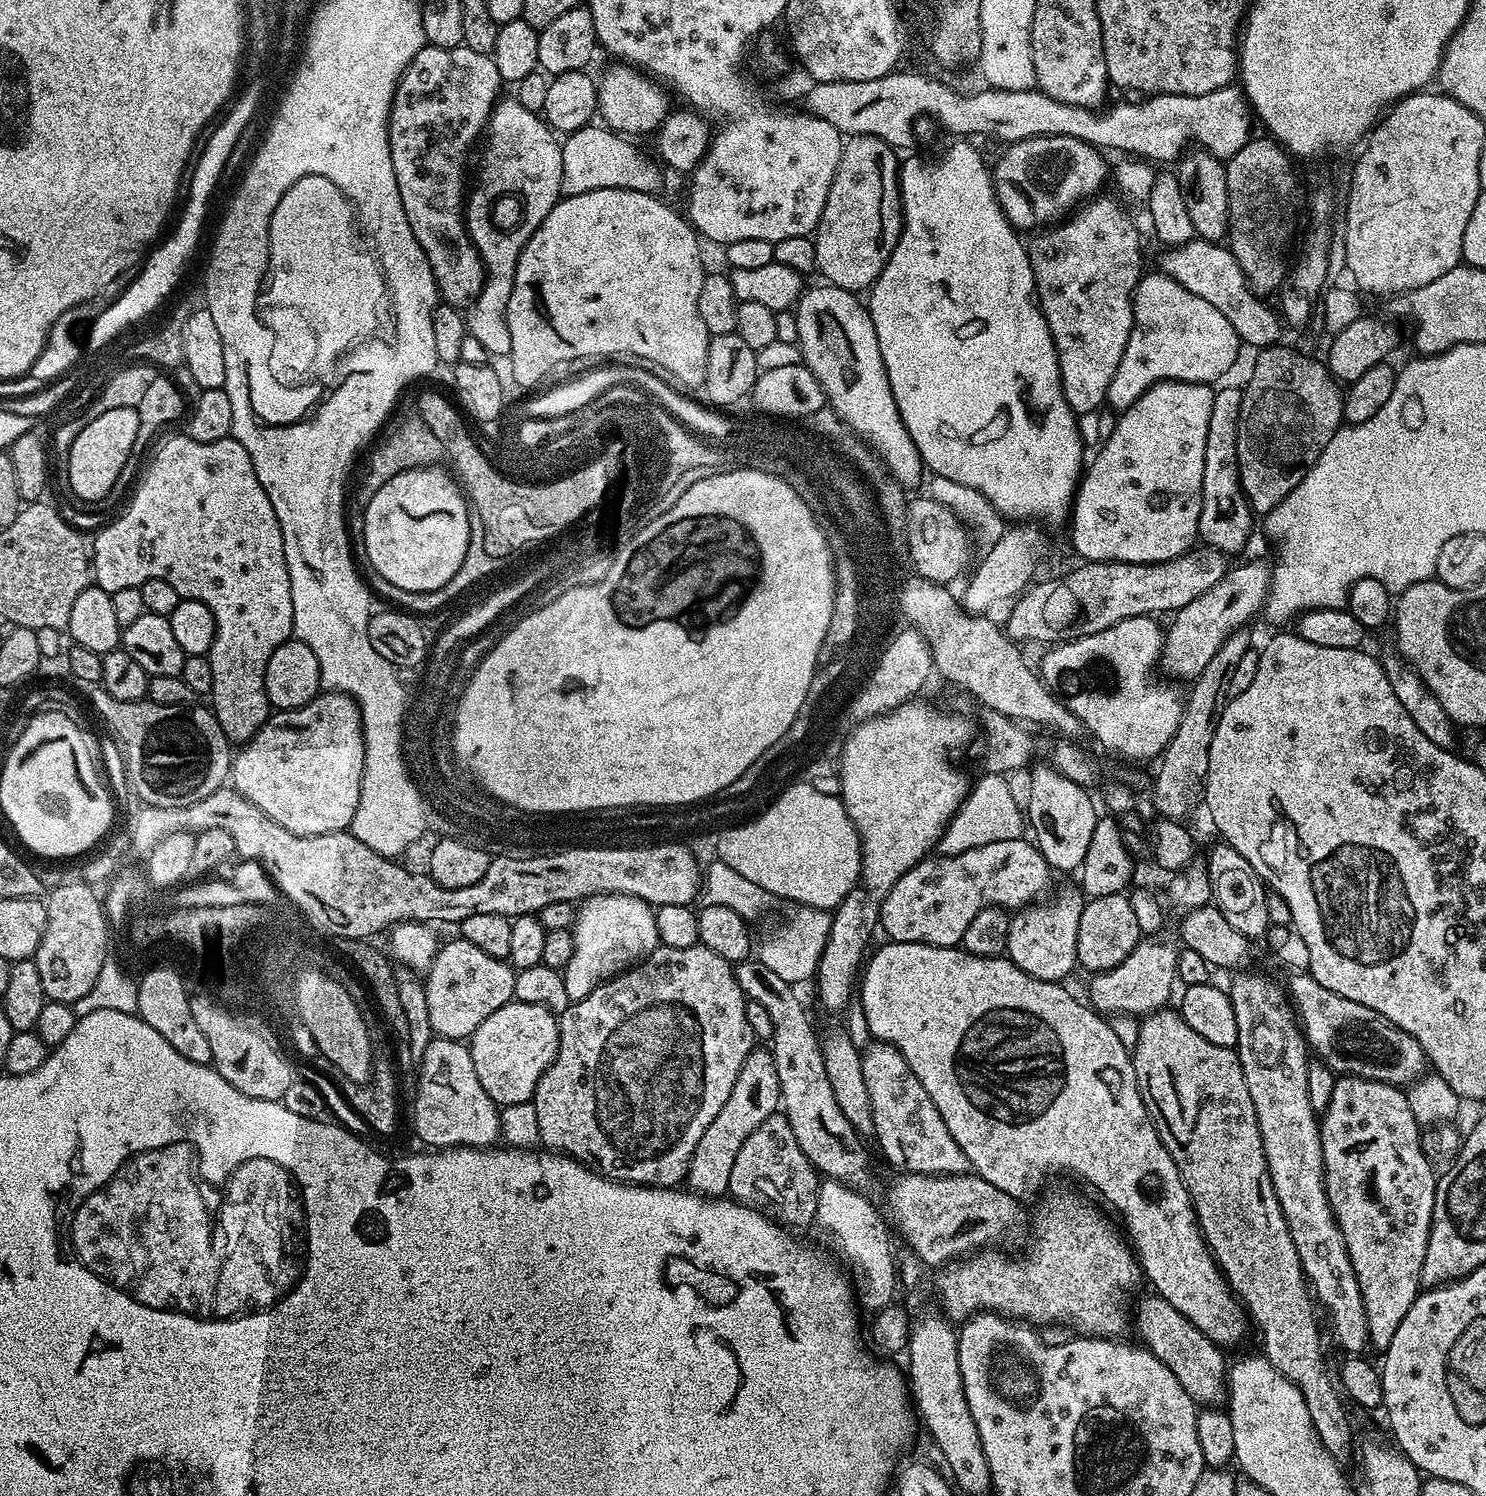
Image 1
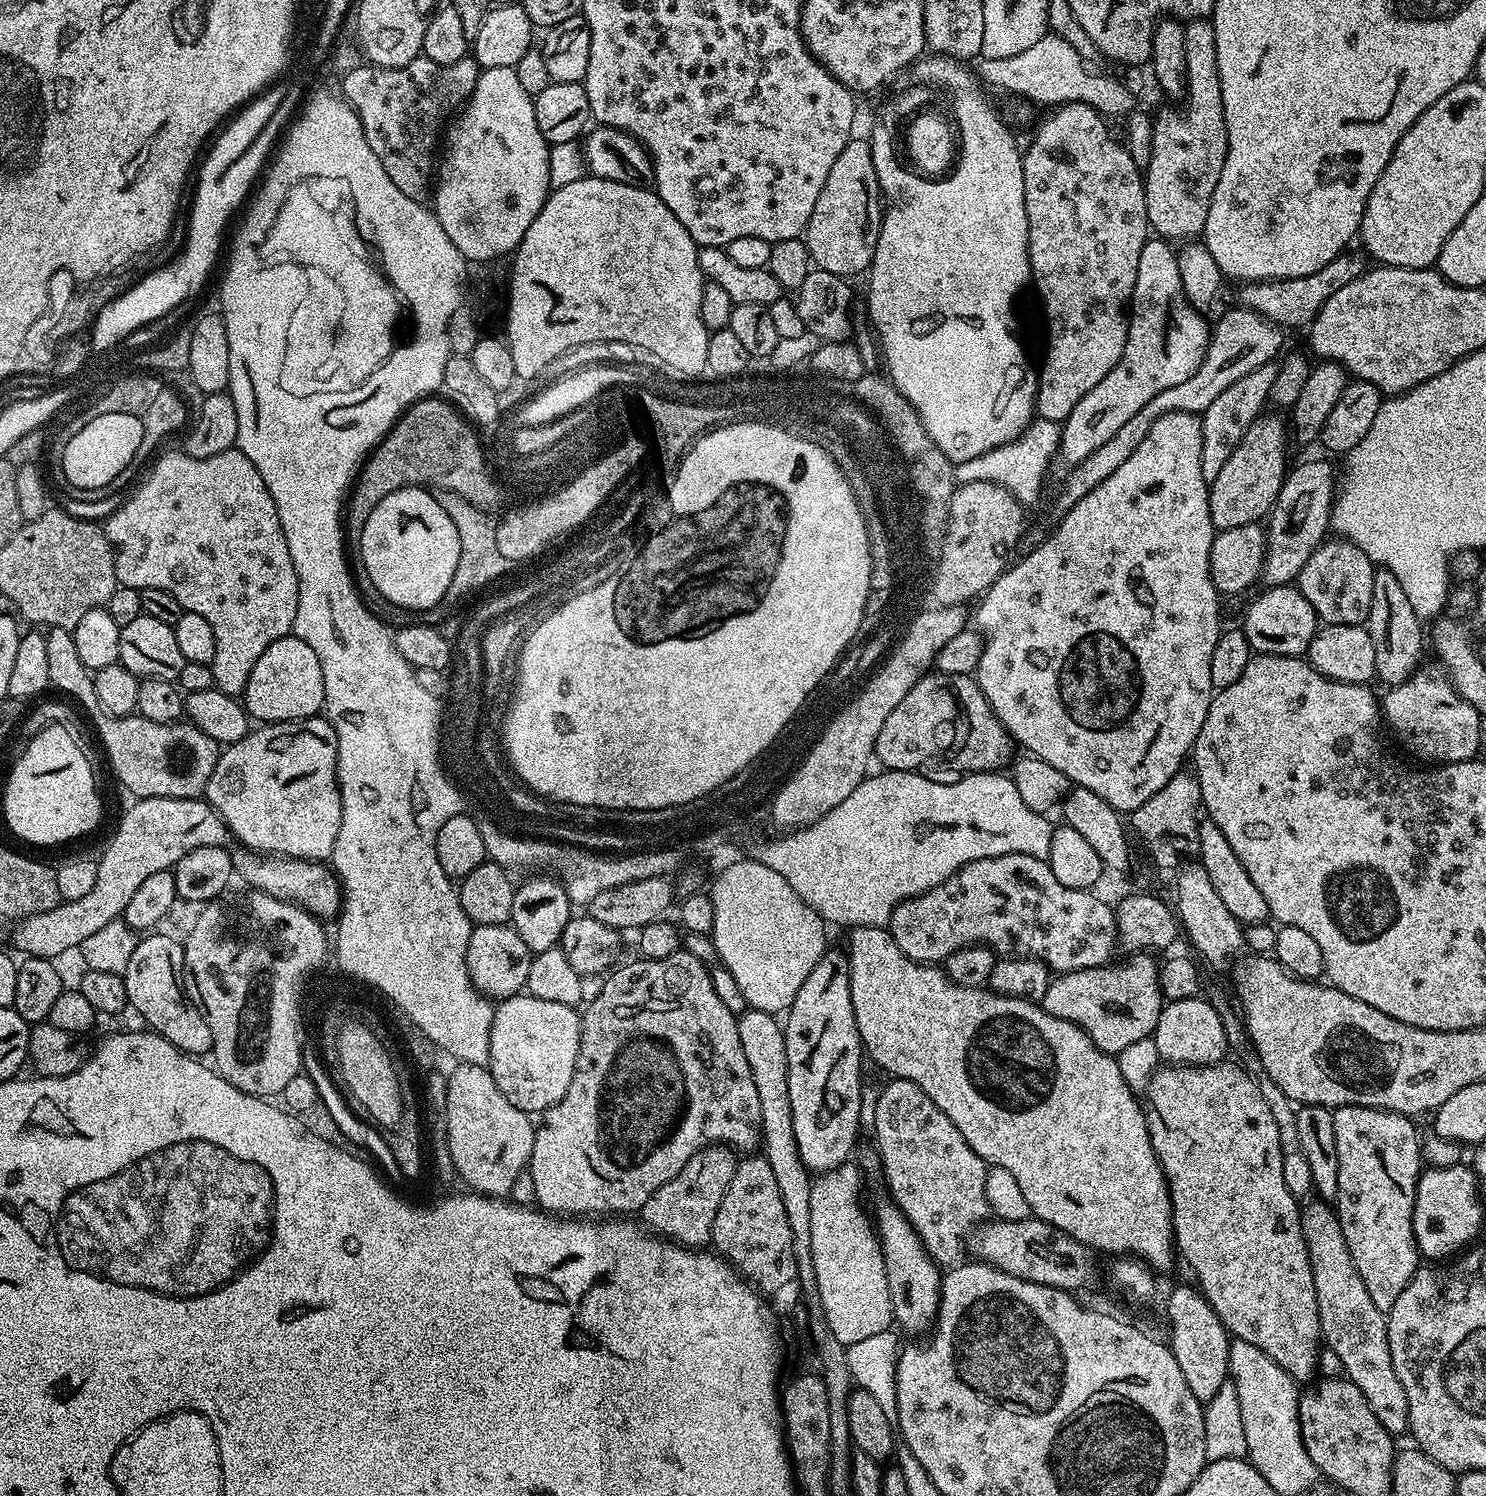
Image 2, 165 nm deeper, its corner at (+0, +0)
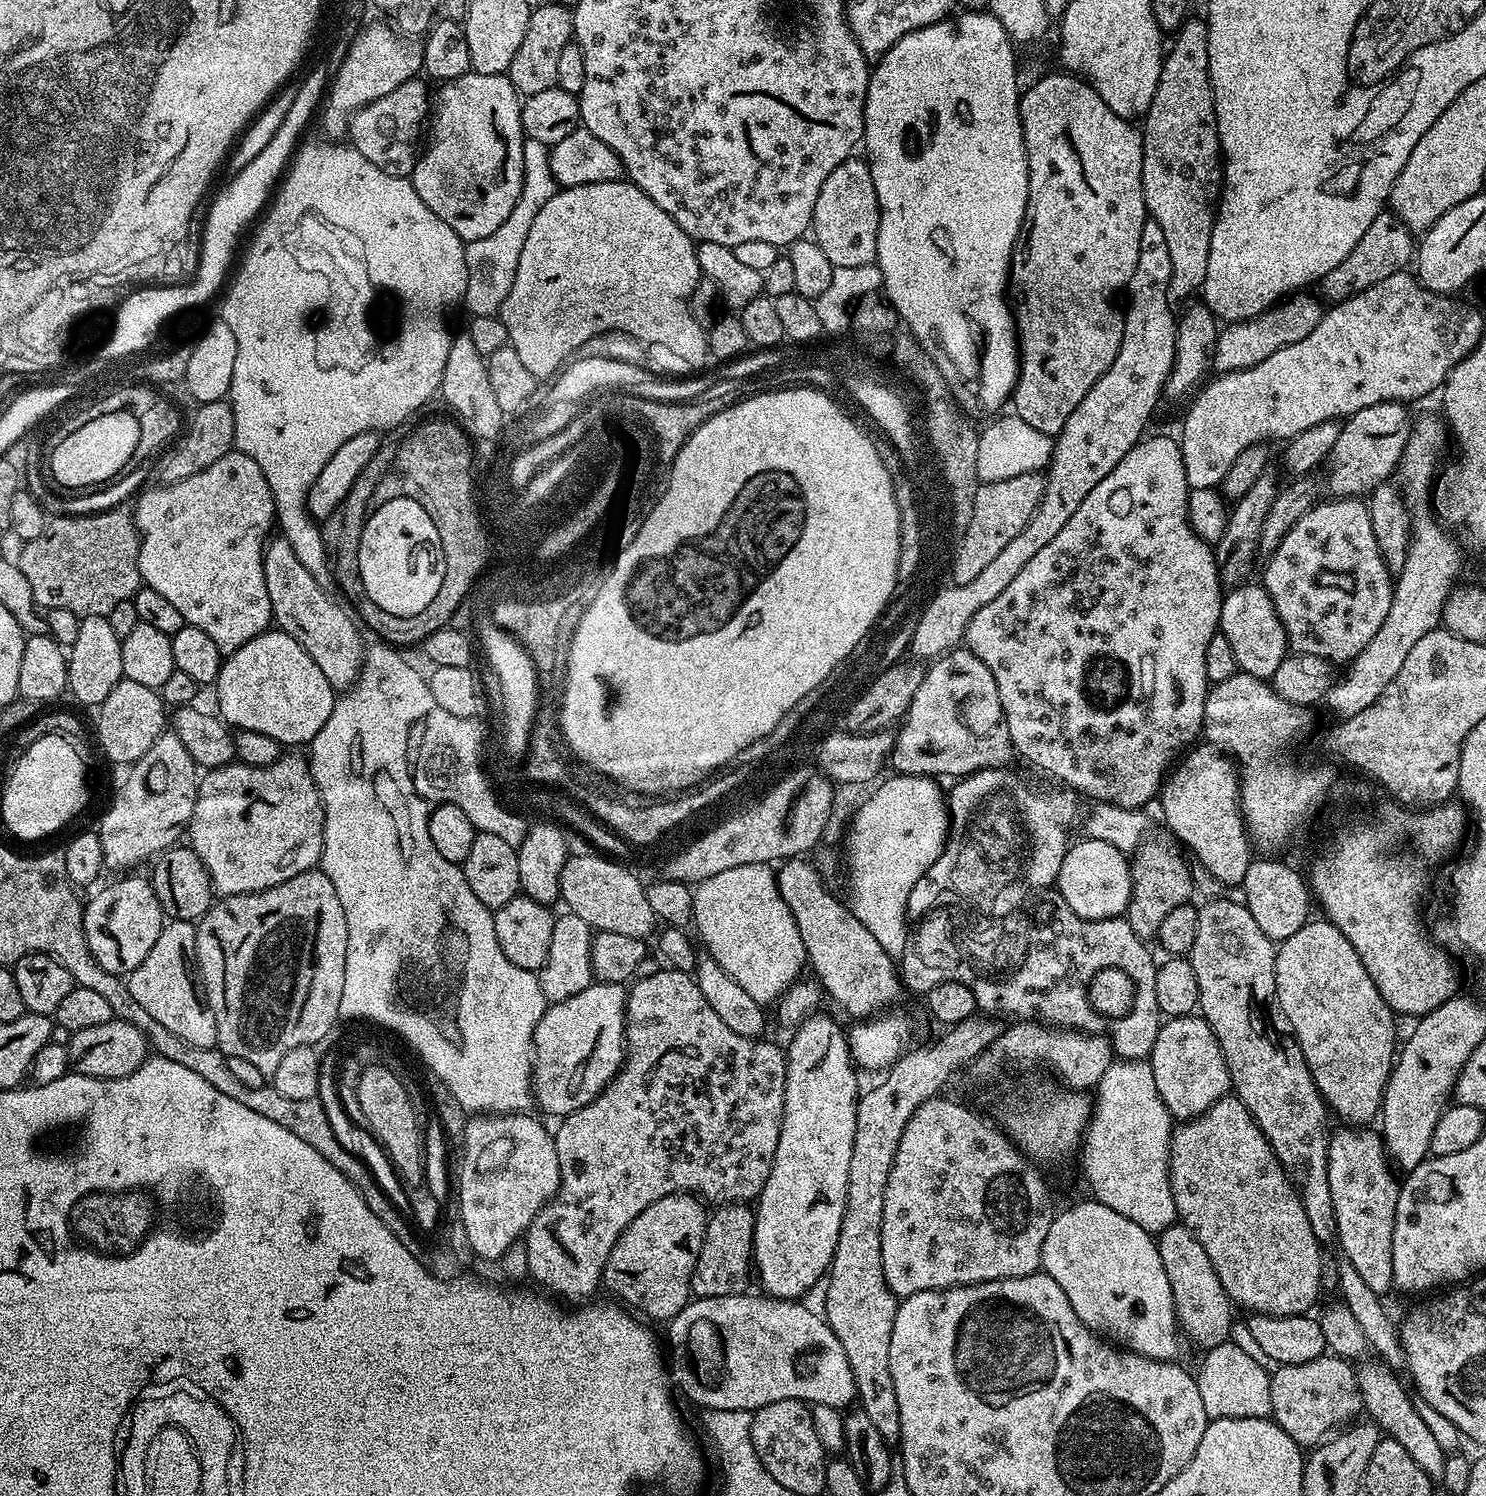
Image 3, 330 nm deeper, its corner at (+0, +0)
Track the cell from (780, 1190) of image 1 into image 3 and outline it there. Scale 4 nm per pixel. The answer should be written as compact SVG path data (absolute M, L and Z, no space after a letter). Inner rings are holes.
M747 1203L717 1207L708 1217L706 1234L692 1275L692 1296L735 1296L743 1293L753 1275L752 1243L755 1211Z

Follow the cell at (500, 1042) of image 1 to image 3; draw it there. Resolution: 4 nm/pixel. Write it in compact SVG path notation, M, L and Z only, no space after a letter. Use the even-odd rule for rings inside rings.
M592 983L586 990L557 1004L548 1004L532 1035L532 1094L535 1107L555 1118L569 1116L574 1110L594 1102L598 1094L613 1080L624 1062L626 1045L624 1025L628 994L623 984Z

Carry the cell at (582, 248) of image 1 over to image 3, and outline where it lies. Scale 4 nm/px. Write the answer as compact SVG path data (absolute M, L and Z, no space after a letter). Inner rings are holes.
M621 178L614 182L598 182L597 184L587 184L586 186L574 186L573 188L560 188L542 210L538 210L538 215L534 217L534 222L530 226L530 234L526 238L526 246L522 246L522 258L518 258L518 270L514 274L514 286L510 286L510 294L506 294L506 302L498 313L500 320L508 331L508 343L514 350L518 350L518 358L522 358L522 363L530 374L538 378L552 378L560 372L558 361L564 352L572 352L572 348L585 347L587 340L595 341L600 337L600 328L628 328L628 332L636 332L636 336L648 336L648 340L660 340L660 344L668 344L672 352L679 356L685 356L692 360L701 369L709 363L710 353L708 350L708 338L705 329L701 328L698 322L694 322L692 312L688 309L688 300L692 296L694 286L702 278L702 273L696 261L696 244L691 236L687 236L658 206L652 201L644 191L627 179Z

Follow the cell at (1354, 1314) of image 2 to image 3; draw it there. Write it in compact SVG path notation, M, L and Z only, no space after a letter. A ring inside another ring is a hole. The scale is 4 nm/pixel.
M1376 1358L1365 1359L1356 1368L1356 1381L1363 1411L1368 1411L1367 1419L1378 1425L1387 1439L1398 1442L1398 1446L1402 1446L1402 1450L1406 1450L1406 1454L1410 1454L1410 1458L1414 1458L1414 1462L1418 1462L1418 1466L1422 1466L1428 1476L1439 1478L1444 1469L1446 1453L1438 1446L1432 1431L1429 1431L1429 1427L1418 1416L1413 1397L1407 1394L1396 1376L1399 1375L1393 1369Z

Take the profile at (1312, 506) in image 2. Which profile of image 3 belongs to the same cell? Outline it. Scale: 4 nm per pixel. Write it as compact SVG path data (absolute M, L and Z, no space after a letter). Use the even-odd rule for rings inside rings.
M1391 400L1390 402L1382 402L1378 406L1366 406L1366 410L1358 410L1352 416L1347 417L1341 423L1340 433L1338 434L1338 442L1334 442L1334 450L1331 454L1329 454L1328 459L1326 461L1327 467L1332 467L1332 473L1327 473L1326 476L1326 488L1329 493L1333 497L1336 498L1364 498L1374 491L1375 488L1379 486L1379 484L1387 484L1389 481L1393 479L1394 473L1397 471L1397 468L1400 465L1400 458L1404 453L1406 448L1406 442L1410 438L1410 434L1412 433L1412 425L1414 423L1413 417L1408 417L1408 412L1403 403Z

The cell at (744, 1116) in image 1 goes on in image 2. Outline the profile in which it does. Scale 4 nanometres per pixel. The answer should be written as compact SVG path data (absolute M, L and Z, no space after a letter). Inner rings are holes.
M710 1144L698 1150L698 1154L694 1154L690 1162L686 1162L670 1182L666 1182L666 1186L654 1190L654 1194L646 1198L638 1213L639 1219L661 1238L685 1248L703 1249L711 1241L714 1214L718 1214L726 1190L730 1190L737 1163L737 1153L725 1145Z

